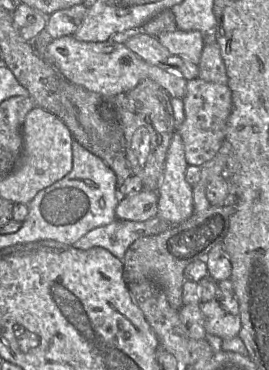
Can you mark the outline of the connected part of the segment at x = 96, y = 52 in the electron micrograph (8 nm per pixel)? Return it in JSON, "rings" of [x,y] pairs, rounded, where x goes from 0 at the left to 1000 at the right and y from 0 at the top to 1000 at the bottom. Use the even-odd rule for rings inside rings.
{"rings":[[[234,97],[190,108],[164,130],[164,149],[260,222],[375,257],[461,257],[546,211],[587,224],[632,262],[680,268],[691,257],[695,216],[550,173],[468,122],[413,105],[387,114],[309,114],[275,97]]]}

